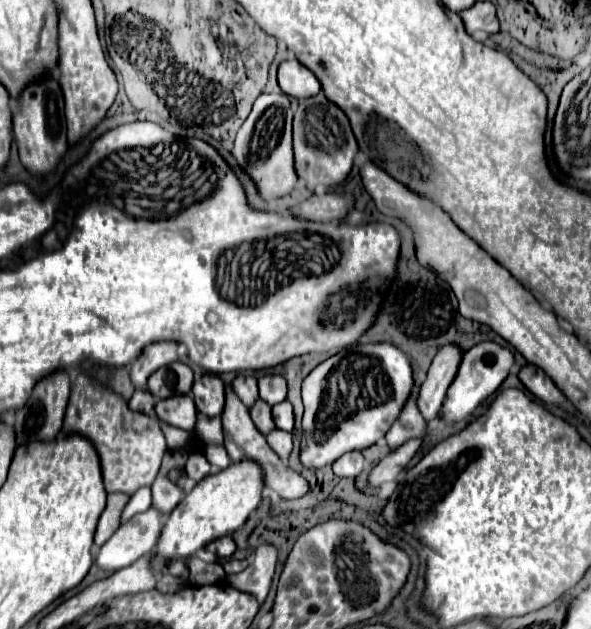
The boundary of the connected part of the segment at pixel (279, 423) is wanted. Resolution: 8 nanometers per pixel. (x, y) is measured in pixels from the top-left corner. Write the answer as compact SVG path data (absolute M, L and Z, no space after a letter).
M283 400L283 404L279 402L273 406L273 420L277 428L287 430L287 432L293 430L293 406L289 400Z

